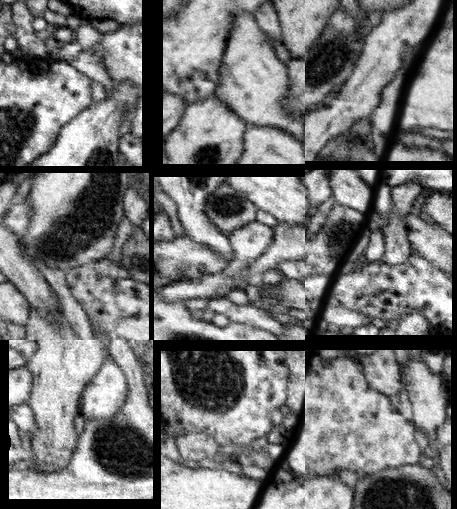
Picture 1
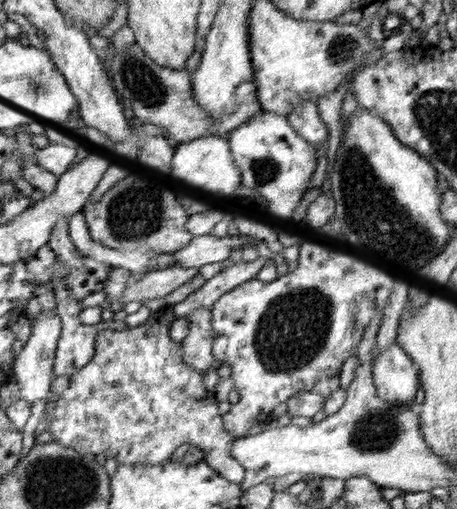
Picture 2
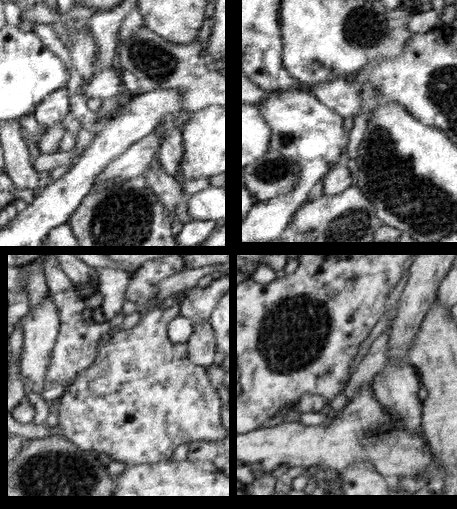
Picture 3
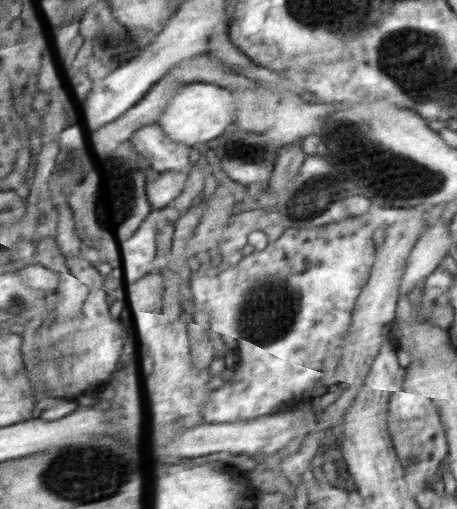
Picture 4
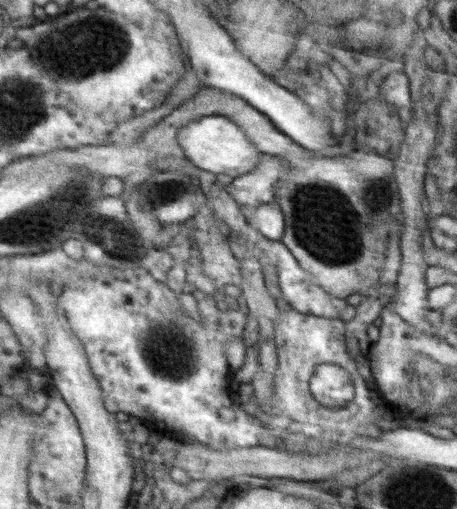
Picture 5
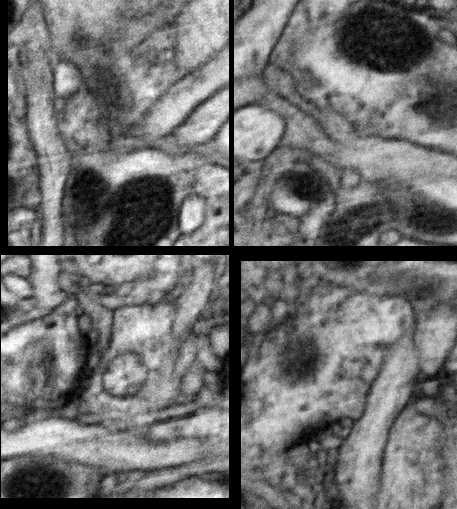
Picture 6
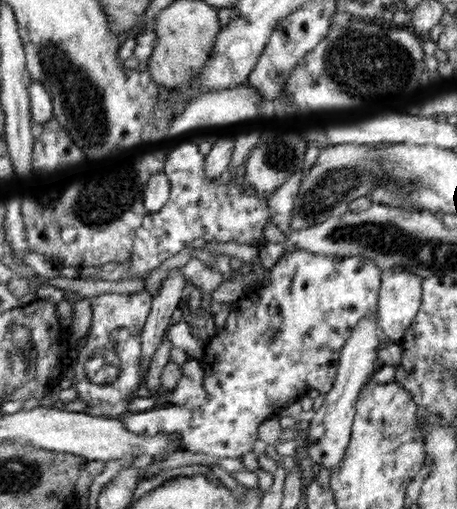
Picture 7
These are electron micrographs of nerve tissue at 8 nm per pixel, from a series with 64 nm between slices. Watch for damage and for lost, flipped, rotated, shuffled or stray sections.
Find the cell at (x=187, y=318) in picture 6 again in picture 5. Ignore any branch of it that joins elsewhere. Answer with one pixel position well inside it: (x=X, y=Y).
(x=260, y=302)

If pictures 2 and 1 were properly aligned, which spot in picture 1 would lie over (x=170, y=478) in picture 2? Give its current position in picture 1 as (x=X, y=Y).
(x=303, y=501)

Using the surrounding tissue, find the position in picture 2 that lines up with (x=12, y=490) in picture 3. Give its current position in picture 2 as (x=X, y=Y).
(x=9, y=497)

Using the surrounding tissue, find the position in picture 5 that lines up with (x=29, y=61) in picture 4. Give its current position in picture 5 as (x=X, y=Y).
(x=420, y=88)

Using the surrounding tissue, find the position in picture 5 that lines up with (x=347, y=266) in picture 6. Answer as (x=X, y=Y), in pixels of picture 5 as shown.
(x=121, y=260)

